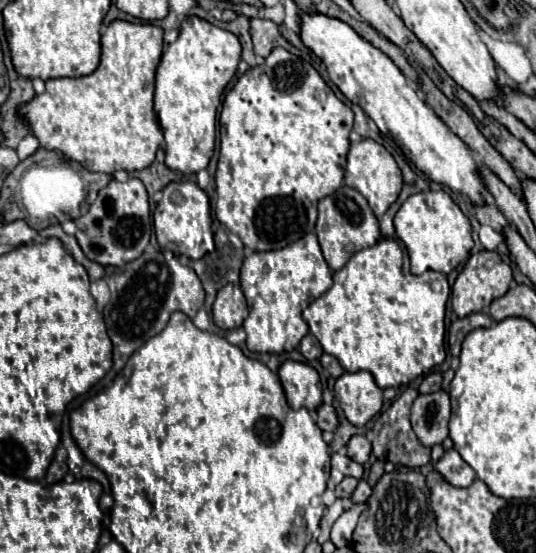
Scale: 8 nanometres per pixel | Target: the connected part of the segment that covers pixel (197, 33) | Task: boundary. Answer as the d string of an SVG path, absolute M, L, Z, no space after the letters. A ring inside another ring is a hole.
M188 16L178 40L168 44L156 68L154 110L164 132L166 166L174 172L194 174L208 166L216 146L216 108L226 84L234 78L242 46L238 38L198 16Z

